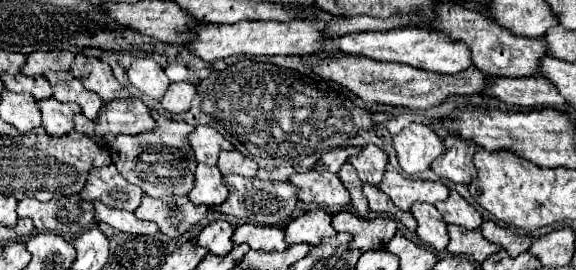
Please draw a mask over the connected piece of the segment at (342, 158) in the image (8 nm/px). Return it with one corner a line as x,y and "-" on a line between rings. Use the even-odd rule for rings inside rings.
354,146
330,150
330,152
326,152
326,154
320,158
320,164
322,164
324,170
328,170
328,172
338,172
340,166
342,166
352,154
356,154
358,150
360,150
360,148
354,148

